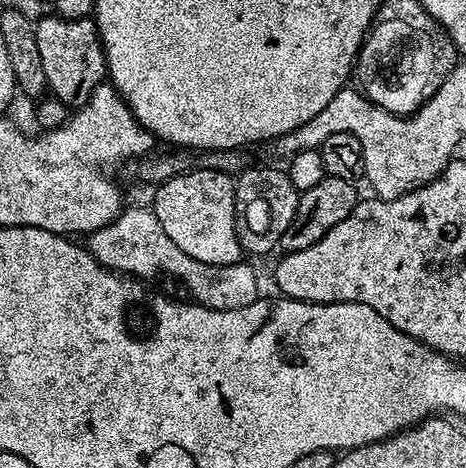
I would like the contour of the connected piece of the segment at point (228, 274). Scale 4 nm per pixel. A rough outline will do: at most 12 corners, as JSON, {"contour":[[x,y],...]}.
{"contour":[[123,208],[89,234],[90,253],[130,279],[175,277],[197,304],[259,300],[247,263],[180,251],[153,208]]}

